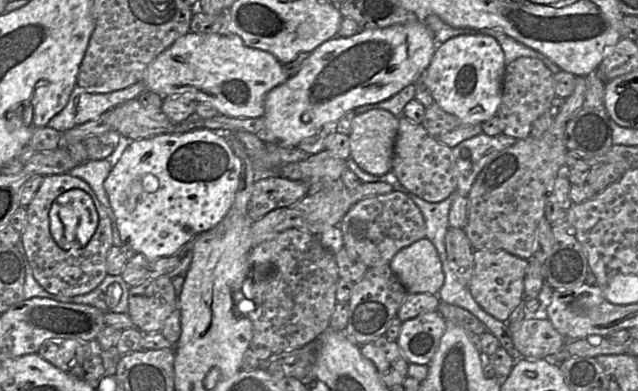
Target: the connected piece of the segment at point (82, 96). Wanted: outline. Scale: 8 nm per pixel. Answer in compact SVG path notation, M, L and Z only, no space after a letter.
M144 82L104 94L88 93L84 88L75 85L65 107L50 119L47 126L63 133L77 125L98 119L106 111L126 101L138 99L146 90Z

